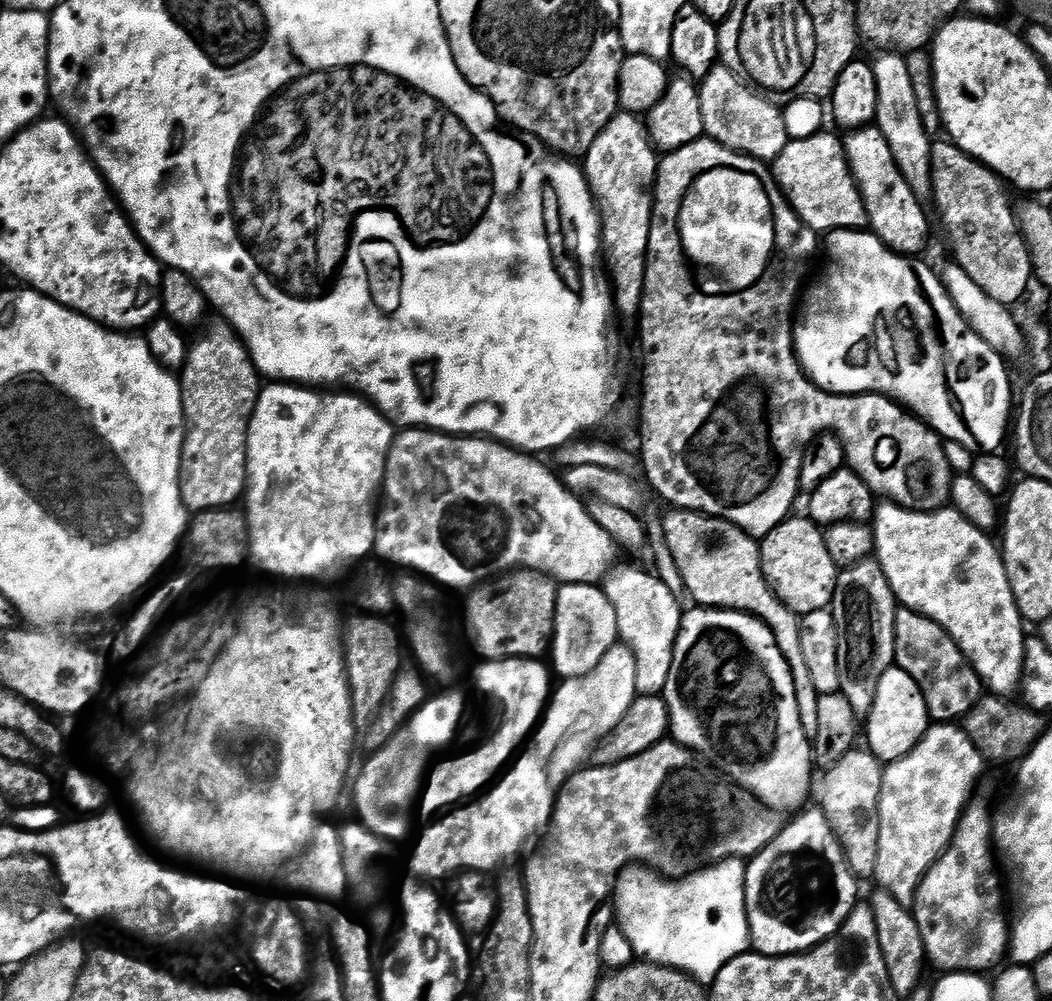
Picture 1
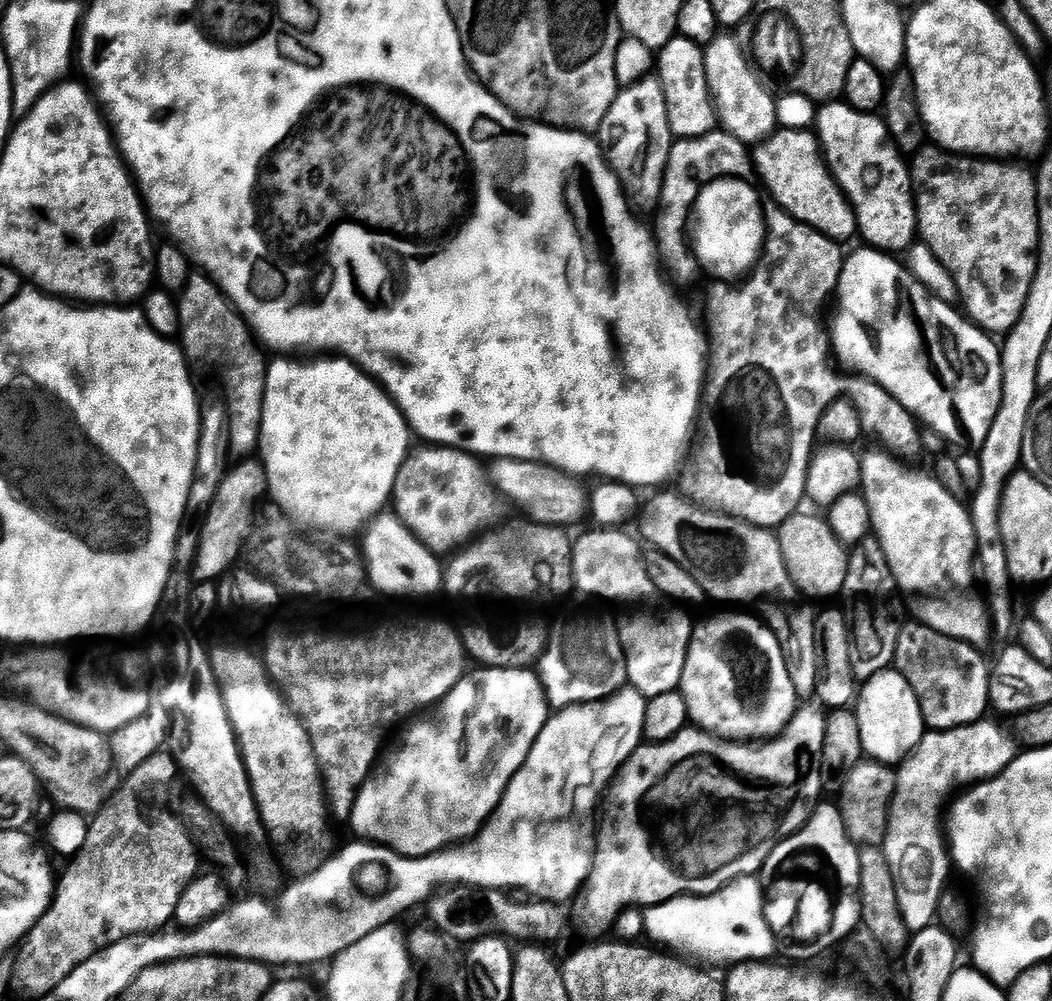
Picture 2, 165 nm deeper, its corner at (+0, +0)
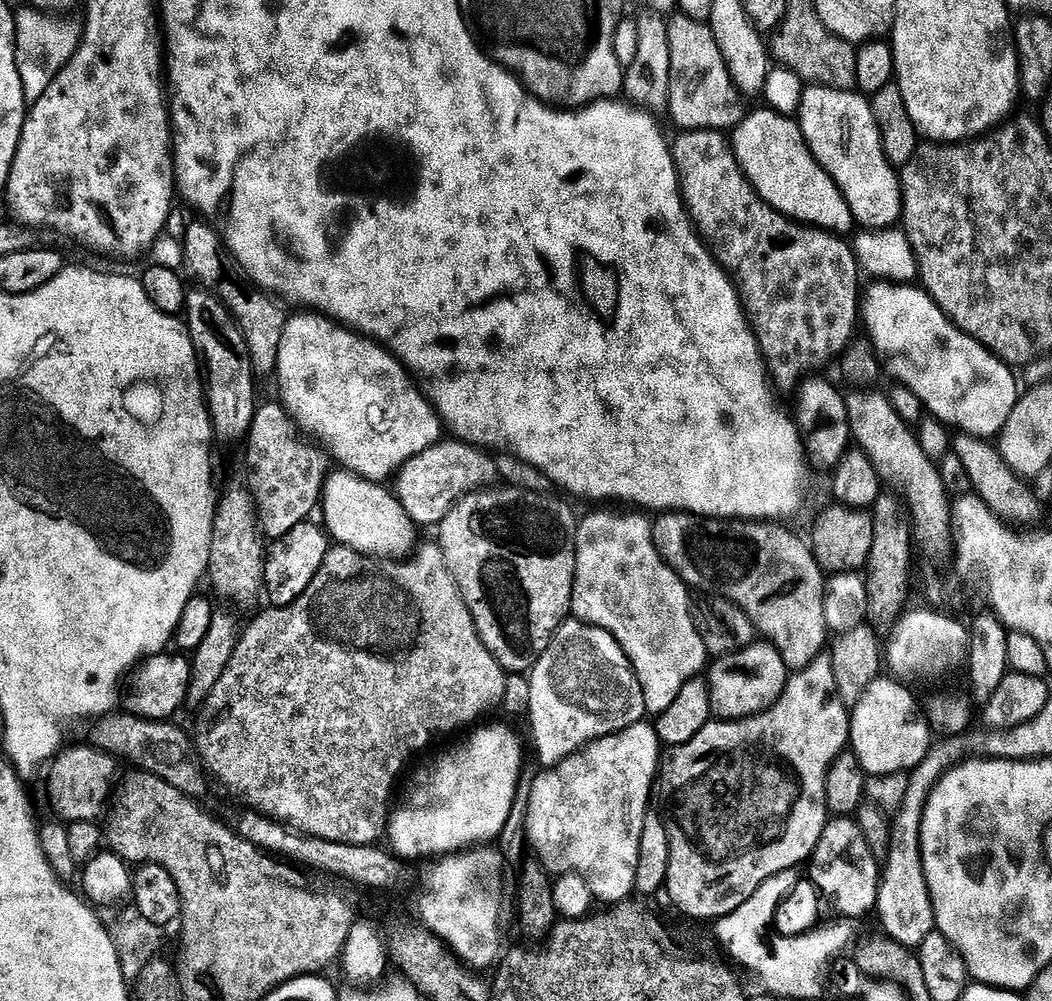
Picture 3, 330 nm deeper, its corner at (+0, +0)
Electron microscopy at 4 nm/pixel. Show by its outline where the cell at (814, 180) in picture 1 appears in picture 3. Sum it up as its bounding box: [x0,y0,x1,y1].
[730,106,854,238]

